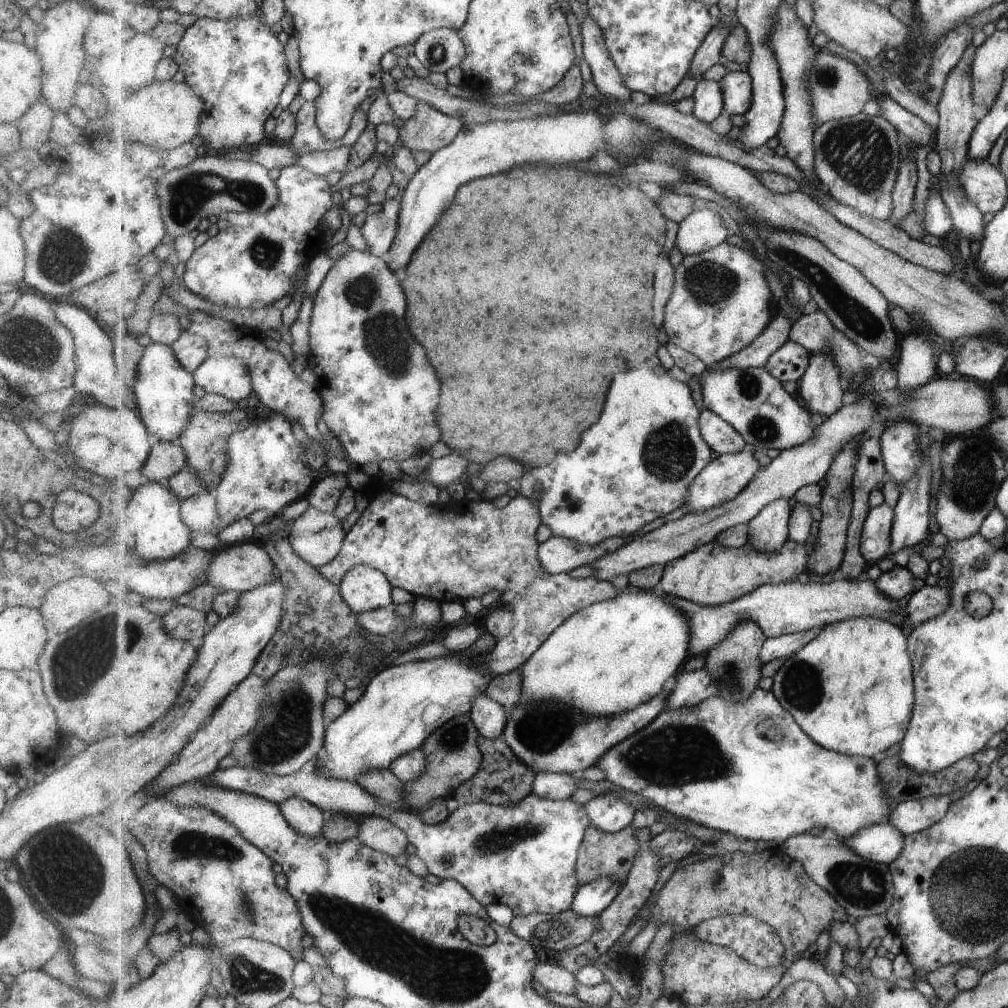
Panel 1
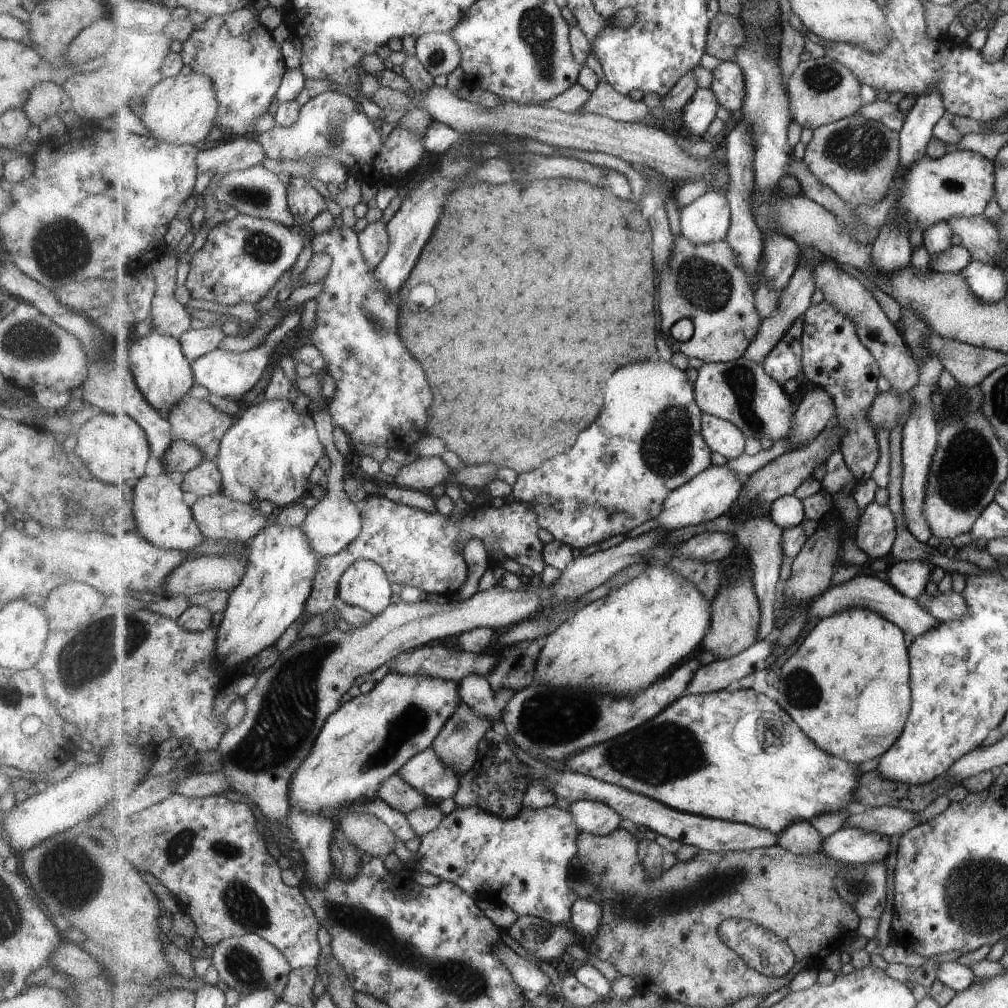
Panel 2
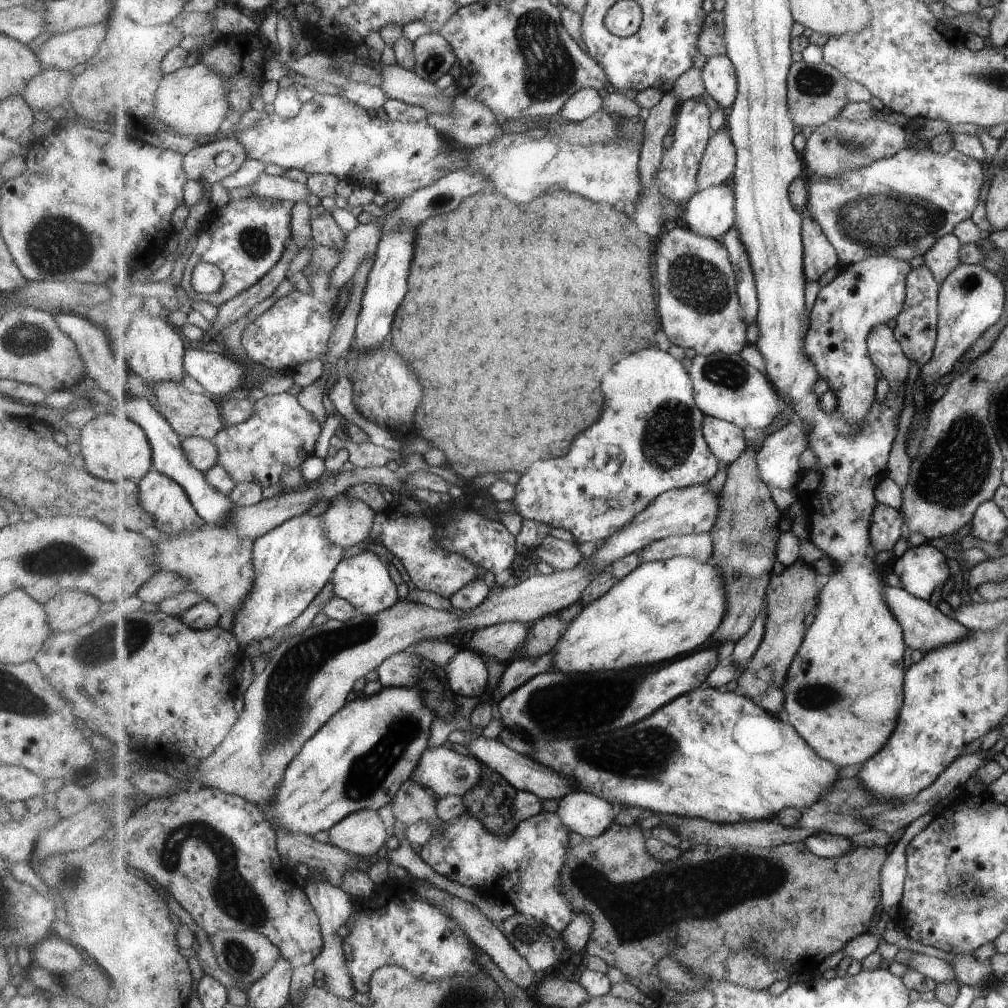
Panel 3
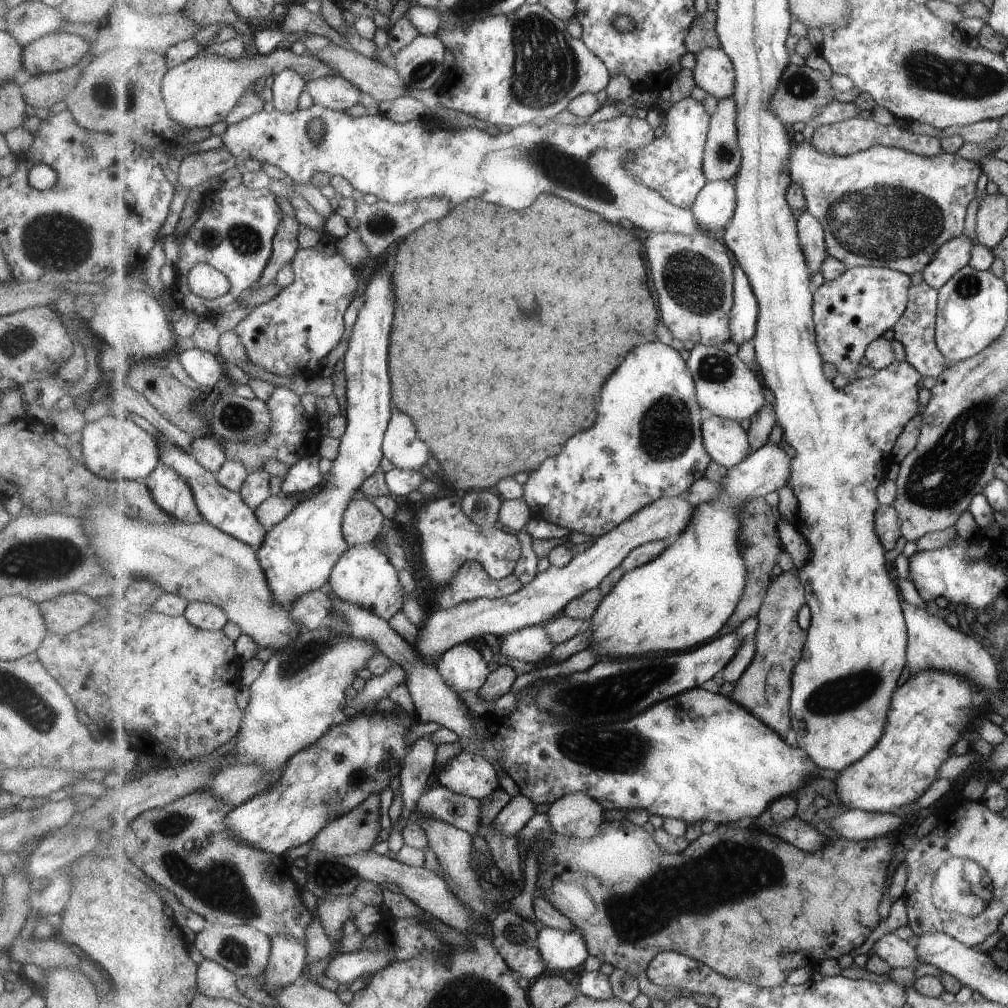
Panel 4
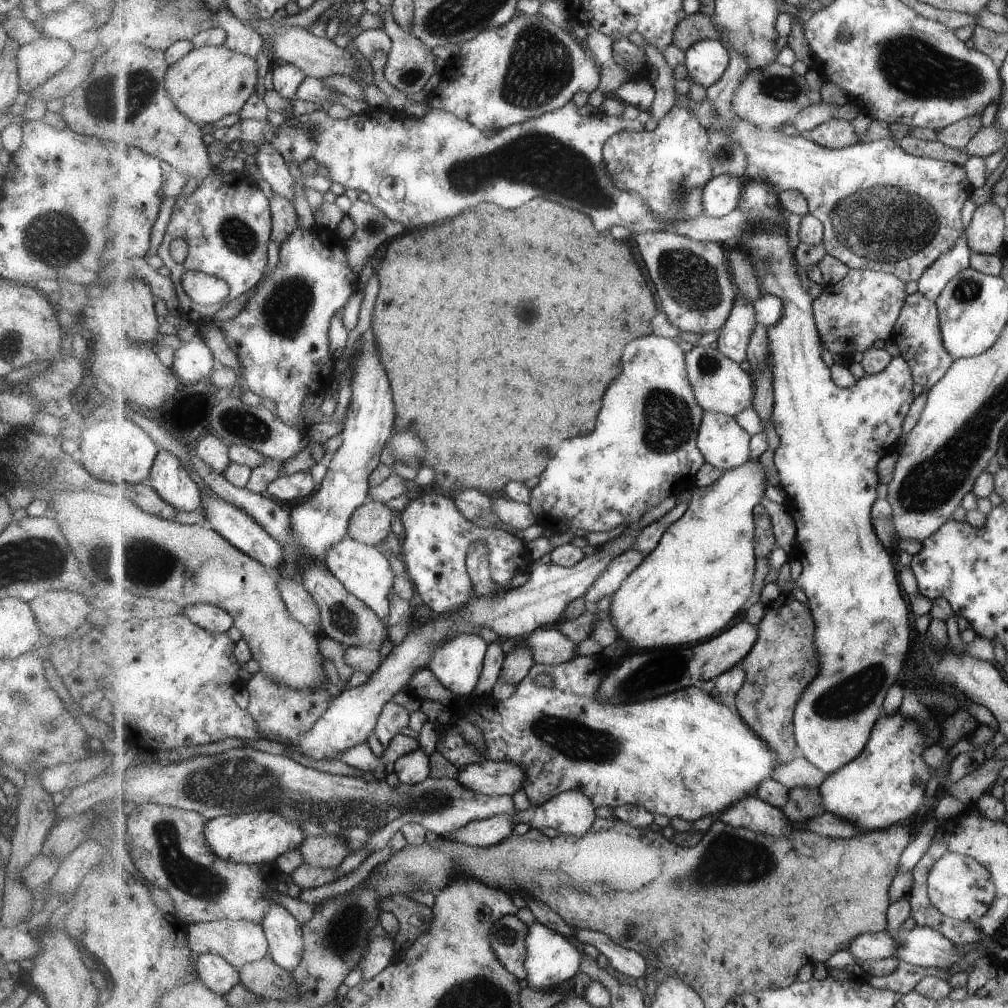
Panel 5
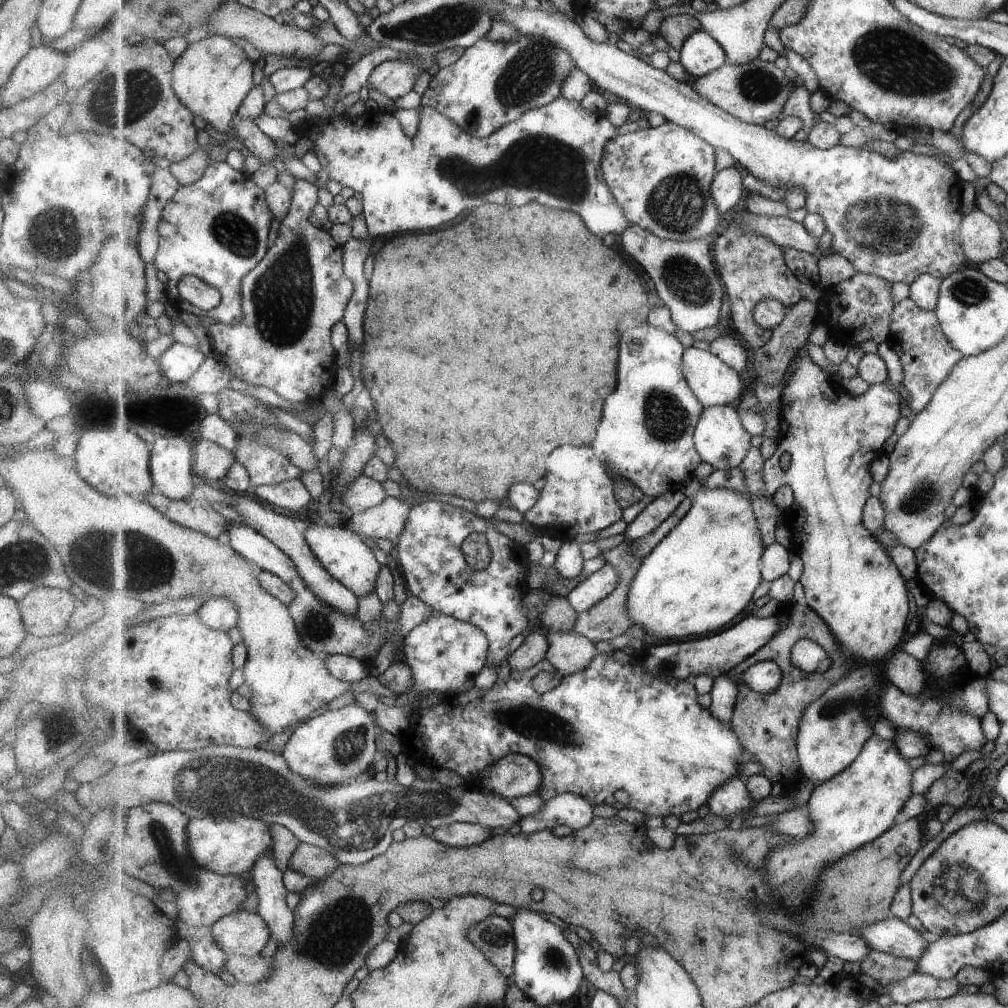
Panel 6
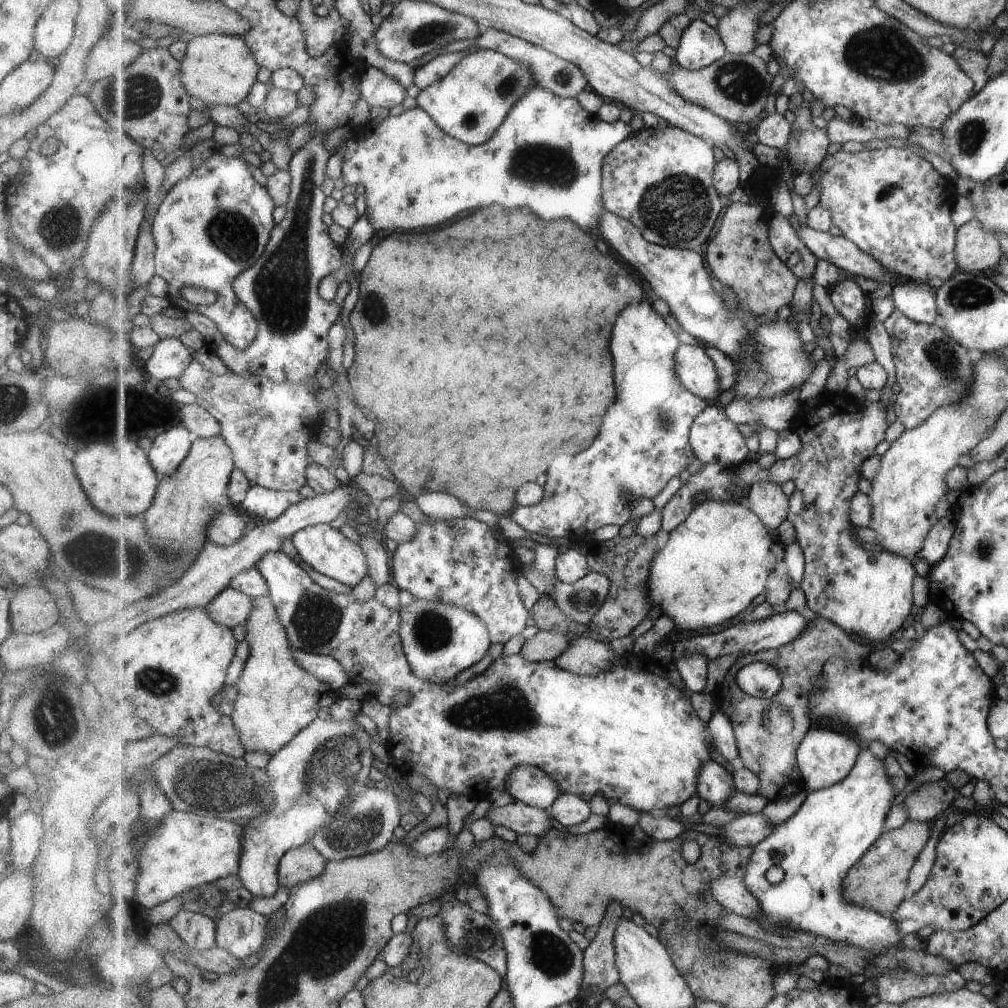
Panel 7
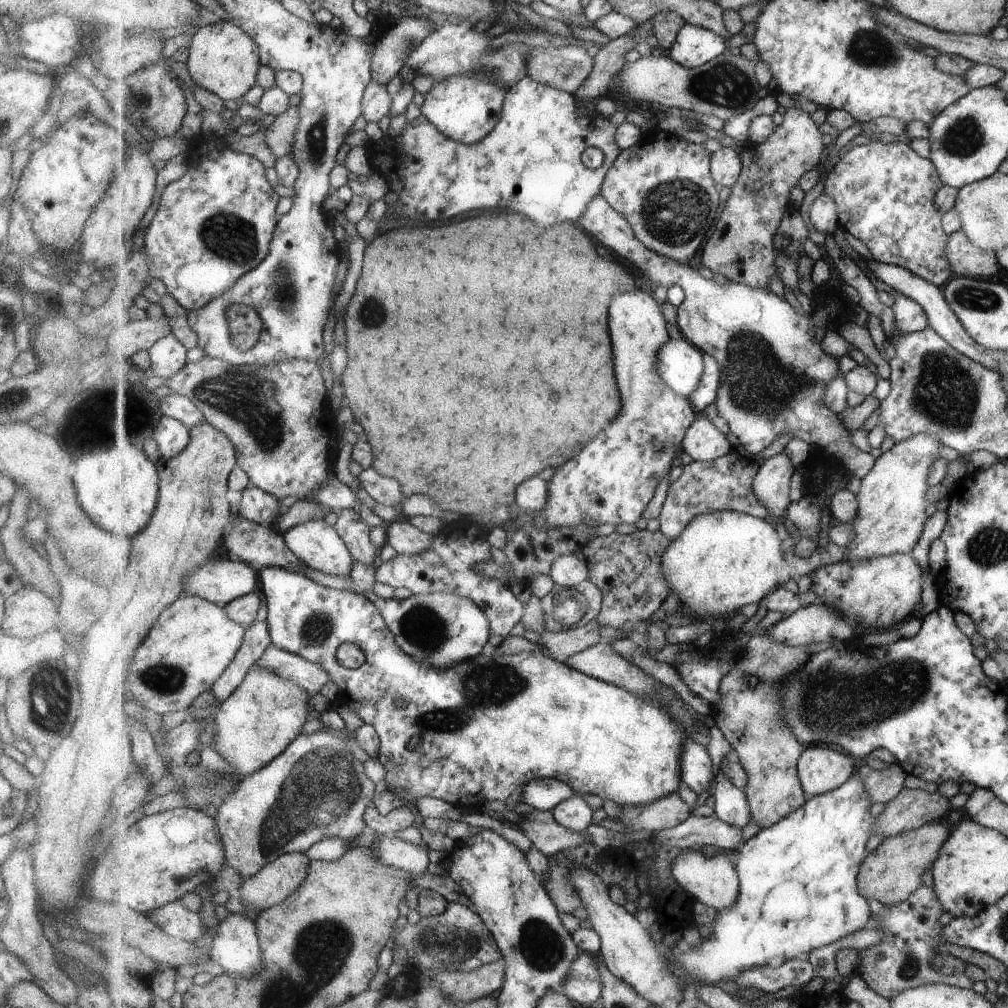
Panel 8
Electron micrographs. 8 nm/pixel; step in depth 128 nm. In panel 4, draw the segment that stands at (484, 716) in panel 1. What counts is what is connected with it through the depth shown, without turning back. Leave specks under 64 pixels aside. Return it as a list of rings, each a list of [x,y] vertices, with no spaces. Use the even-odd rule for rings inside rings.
[[[464,643],[445,652],[436,665],[445,683],[455,692],[478,692],[492,674],[475,645]]]

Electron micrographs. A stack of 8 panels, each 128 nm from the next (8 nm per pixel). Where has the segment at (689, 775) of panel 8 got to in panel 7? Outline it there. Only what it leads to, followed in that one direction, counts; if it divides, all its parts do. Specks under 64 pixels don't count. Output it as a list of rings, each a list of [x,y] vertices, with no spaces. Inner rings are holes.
[[[715,760],[704,762],[700,770],[697,795],[711,804],[711,807],[721,808],[729,799],[735,788],[732,774]]]

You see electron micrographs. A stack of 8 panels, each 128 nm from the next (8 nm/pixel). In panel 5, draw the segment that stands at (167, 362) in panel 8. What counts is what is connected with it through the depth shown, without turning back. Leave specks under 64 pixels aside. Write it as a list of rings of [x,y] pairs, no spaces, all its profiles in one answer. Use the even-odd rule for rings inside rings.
[[[196,334],[174,352],[173,371],[184,383],[195,384],[213,374],[215,363],[209,346]]]

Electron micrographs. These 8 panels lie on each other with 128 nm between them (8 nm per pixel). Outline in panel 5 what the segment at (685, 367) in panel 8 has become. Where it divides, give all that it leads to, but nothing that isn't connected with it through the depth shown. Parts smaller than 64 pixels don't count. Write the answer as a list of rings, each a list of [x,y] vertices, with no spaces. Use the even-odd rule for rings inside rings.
[[[694,347],[686,353],[686,362],[689,382],[692,382],[696,400],[705,412],[717,412],[734,417],[743,409],[754,405],[757,388],[753,373],[743,370],[741,362],[725,356],[718,347]]]

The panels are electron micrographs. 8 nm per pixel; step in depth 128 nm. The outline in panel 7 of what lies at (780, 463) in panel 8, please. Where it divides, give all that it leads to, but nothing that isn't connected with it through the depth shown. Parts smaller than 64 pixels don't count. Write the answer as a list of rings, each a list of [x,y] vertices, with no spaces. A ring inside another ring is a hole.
[[[757,482],[749,490],[747,506],[775,535],[777,528],[788,520],[790,496],[779,484]]]

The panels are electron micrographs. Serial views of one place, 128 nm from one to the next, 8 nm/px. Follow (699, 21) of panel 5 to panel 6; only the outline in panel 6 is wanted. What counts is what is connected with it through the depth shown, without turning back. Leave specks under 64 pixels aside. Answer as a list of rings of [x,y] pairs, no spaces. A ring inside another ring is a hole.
[[[687,14],[664,18],[657,31],[663,39],[677,51],[681,51],[685,42],[703,26],[695,16]]]

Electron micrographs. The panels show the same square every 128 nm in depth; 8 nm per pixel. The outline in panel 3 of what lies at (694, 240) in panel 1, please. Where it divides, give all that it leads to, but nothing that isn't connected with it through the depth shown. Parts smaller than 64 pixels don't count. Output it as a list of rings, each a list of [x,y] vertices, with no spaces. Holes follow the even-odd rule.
[[[731,182],[698,191],[682,208],[683,222],[695,234],[720,240],[737,220],[733,192]]]

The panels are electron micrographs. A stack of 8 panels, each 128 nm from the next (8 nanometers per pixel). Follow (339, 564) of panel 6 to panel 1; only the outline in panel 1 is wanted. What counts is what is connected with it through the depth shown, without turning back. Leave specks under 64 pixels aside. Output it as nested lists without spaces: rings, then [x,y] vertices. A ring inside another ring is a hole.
[[[369,565],[349,570],[338,587],[345,602],[359,615],[388,608],[393,602],[392,582],[384,572]]]

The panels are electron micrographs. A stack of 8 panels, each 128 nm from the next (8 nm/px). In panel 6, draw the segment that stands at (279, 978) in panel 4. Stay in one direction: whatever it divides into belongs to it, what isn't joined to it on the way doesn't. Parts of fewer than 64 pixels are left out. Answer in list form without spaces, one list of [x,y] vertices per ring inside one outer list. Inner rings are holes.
[[[272,851],[264,854],[251,870],[252,883],[259,899],[258,914],[265,920],[271,930],[272,937],[277,940],[278,947],[287,945],[293,938],[296,930],[296,916],[287,906],[287,888],[284,884],[284,873],[277,866],[277,858]]]

